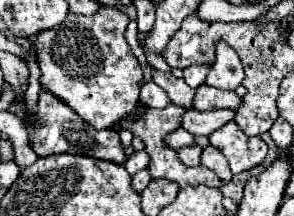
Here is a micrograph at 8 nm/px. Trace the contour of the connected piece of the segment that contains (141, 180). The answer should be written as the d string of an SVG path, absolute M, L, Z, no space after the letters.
M143 169L143 171L139 171L139 173L133 175L133 189L135 189L137 193L141 193L141 191L149 185L149 181L151 181L149 169Z

